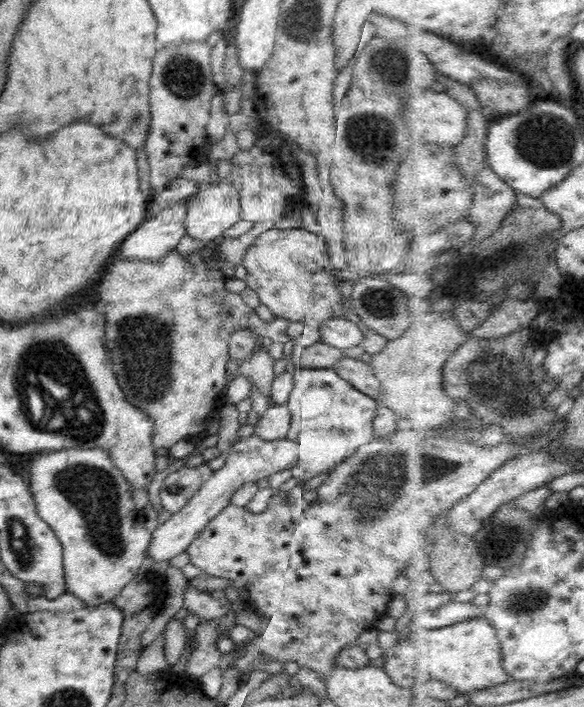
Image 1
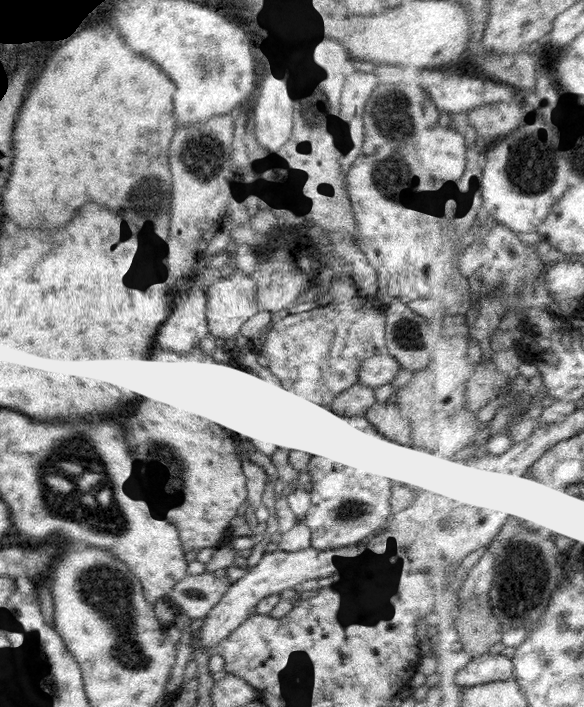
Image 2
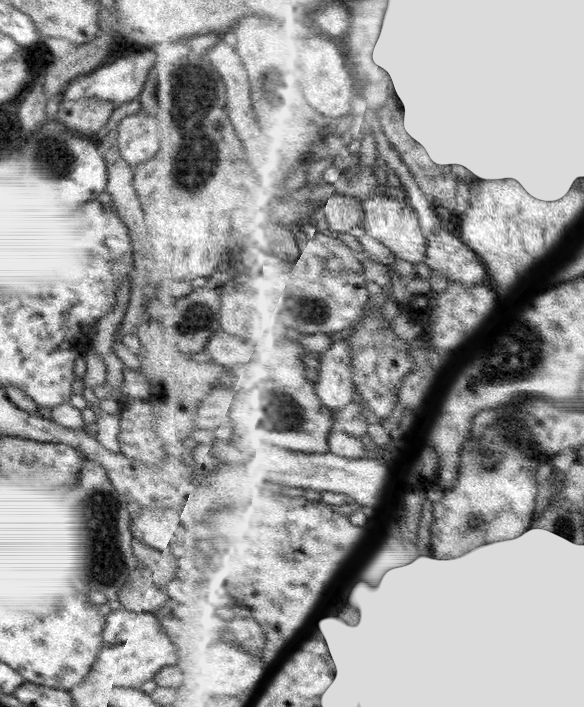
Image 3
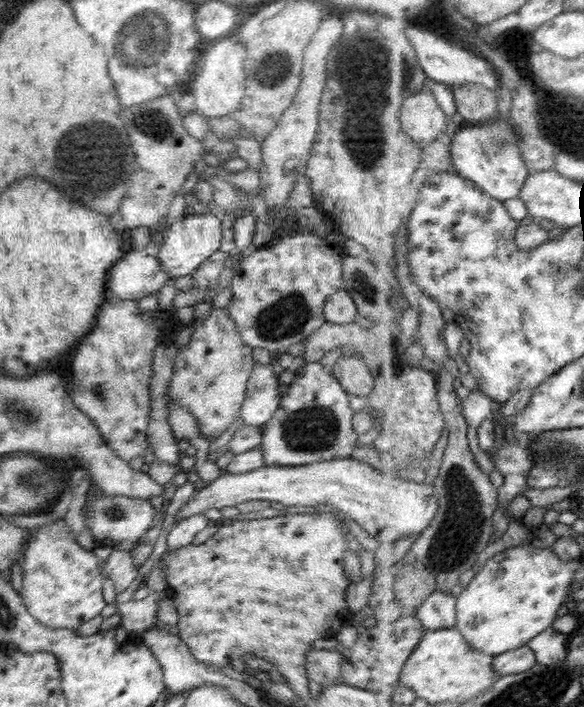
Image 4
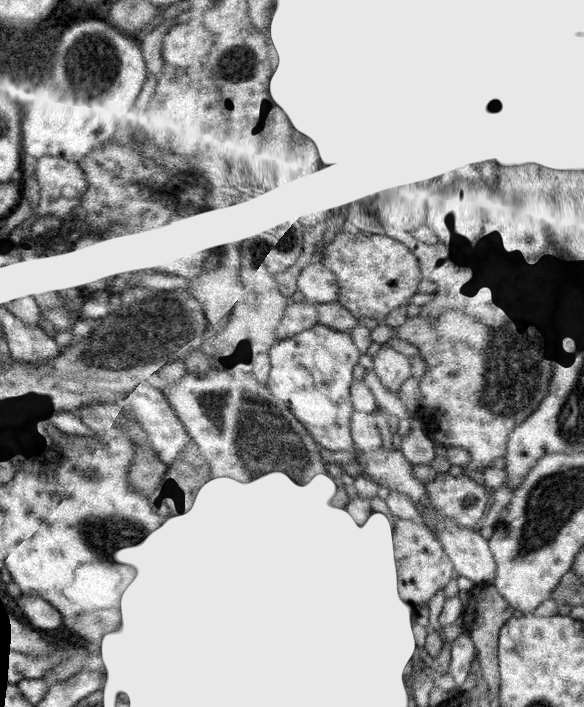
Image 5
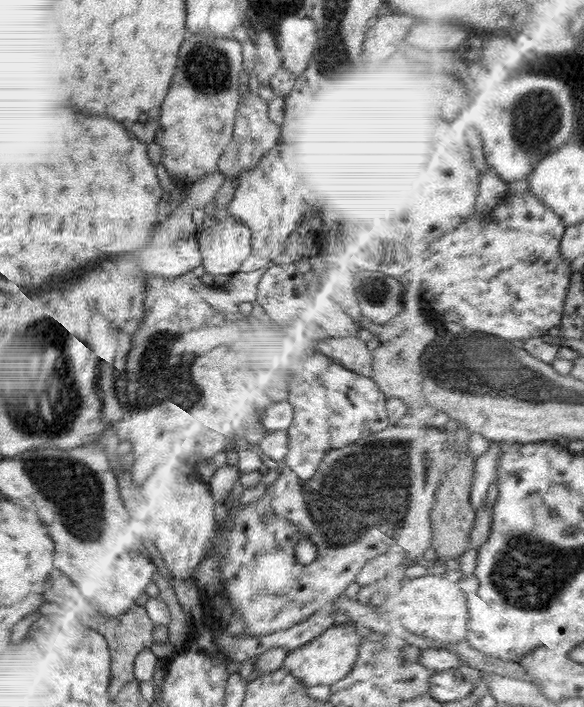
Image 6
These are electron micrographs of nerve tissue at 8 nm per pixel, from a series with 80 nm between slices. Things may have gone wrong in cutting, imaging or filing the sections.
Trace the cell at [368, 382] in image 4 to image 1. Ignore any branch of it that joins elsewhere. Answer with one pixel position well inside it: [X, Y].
[356, 374]

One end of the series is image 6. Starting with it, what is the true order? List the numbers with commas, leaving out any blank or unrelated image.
6, 5, 1, 2, 3, 4

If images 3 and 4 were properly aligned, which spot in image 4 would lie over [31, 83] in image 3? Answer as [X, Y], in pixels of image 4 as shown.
[526, 70]

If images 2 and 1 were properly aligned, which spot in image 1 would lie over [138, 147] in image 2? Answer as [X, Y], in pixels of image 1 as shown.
[125, 75]

